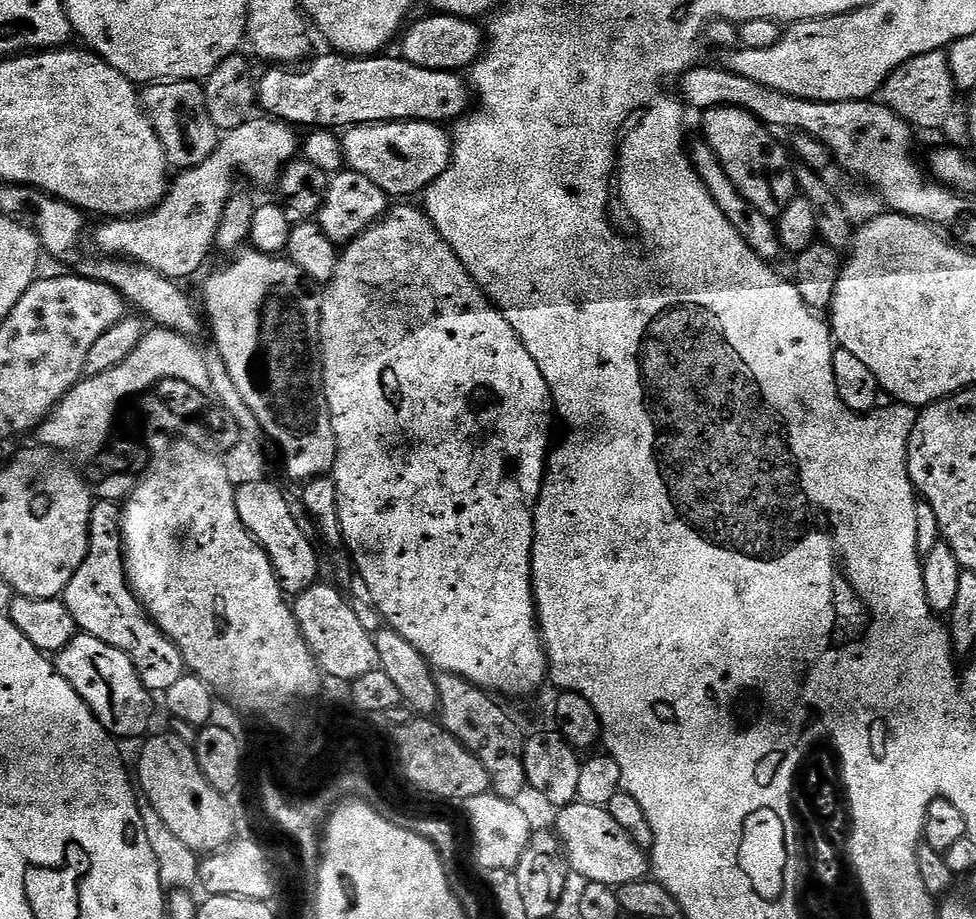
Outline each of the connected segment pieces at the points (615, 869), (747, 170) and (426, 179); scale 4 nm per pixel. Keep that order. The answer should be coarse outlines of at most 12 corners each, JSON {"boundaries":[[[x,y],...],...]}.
{"boundaries":[[[567,804],[554,832],[581,881],[619,890],[650,856],[607,807]],[[709,108],[703,139],[750,206],[798,195],[790,156],[757,116]],[[421,120],[357,124],[344,162],[389,197],[423,193],[453,137]]]}

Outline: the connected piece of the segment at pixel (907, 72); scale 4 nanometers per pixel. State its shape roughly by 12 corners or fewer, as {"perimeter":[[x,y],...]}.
{"perimeter":[[944,50],[891,72],[883,103],[916,130],[942,127],[958,89]]}

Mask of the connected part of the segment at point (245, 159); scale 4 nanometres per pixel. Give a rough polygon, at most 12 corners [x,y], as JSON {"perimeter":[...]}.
{"perimeter":[[249,118],[171,181],[157,208],[112,218],[97,253],[184,282],[214,252],[245,172],[275,185],[297,129]]}

